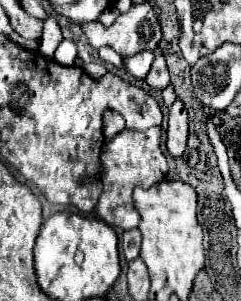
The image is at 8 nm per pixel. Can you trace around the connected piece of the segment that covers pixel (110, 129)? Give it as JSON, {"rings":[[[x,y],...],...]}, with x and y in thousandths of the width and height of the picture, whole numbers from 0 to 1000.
{"rings":[[[432,372],[432,399],[423,399],[423,432],[440,458],[473,458],[490,439],[515,432],[515,392],[490,372]]]}

